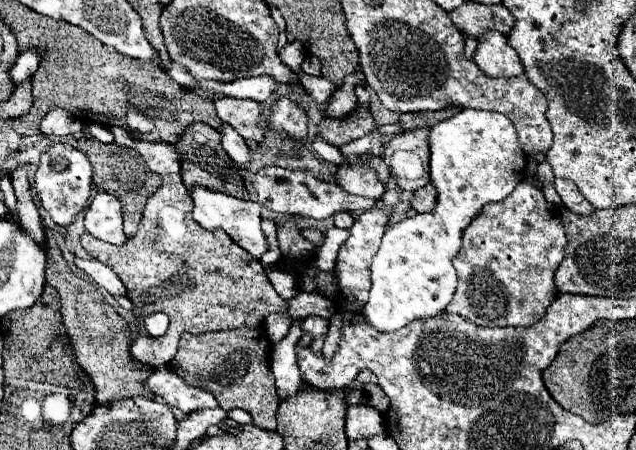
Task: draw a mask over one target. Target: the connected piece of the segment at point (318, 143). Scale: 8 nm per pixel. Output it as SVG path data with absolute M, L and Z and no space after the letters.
M317 134L317 136L313 138L313 150L317 150L317 154L319 154L323 160L327 160L327 162L339 164L339 162L343 160L339 148L333 146L333 144L329 144L329 142L325 142L325 138L323 138L321 134Z

